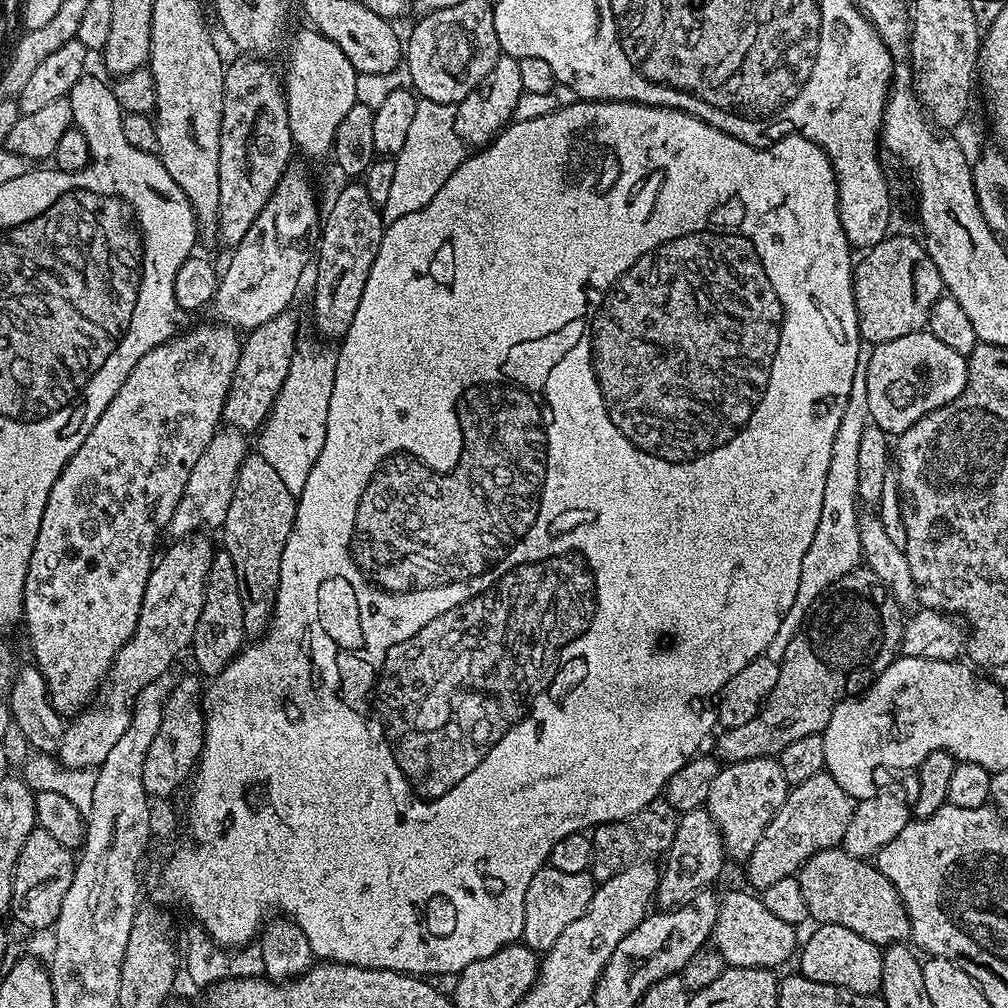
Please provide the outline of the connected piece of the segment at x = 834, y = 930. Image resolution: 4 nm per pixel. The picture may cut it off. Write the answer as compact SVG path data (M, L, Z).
M822 924L813 929L812 937L805 944L803 941L798 952L799 975L810 978L814 982L826 982L830 986L846 986L846 990L854 990L854 994L877 995L882 986L884 953L881 945L866 942L862 934L854 934L854 930L846 930L846 926Z

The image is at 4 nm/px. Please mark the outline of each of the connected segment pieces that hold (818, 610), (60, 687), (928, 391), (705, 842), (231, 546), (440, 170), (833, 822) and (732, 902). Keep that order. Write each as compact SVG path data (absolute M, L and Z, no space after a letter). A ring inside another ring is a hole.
M861 566L838 578L838 582L831 584L808 609L804 623L794 634L790 646L786 646L786 654L778 662L778 682L774 682L774 690L770 690L759 714L750 718L750 722L731 725L720 737L717 735L715 755L725 765L763 756L776 758L797 738L821 735L836 707L848 697L869 688L876 677L883 674L892 665L892 661L897 659L906 619L905 613L900 612L903 612L901 605L896 603L892 593L874 575L871 568Z
M223 322L214 324L200 324L189 332L181 331L164 344L154 346L142 358L138 358L138 366L130 370L126 382L114 394L110 406L102 410L102 418L94 422L94 430L86 434L86 442L78 446L78 450L66 462L62 474L58 474L58 482L50 490L50 498L46 502L46 510L42 514L42 526L38 530L38 538L34 542L34 554L30 554L30 566L26 574L26 586L24 587L24 615L23 627L28 627L28 640L32 643L32 656L35 667L39 668L48 687L48 698L61 714L79 713L87 709L93 703L92 695L101 691L102 685L108 679L108 673L112 670L112 663L122 646L134 634L138 626L138 614L142 610L142 598L146 590L146 582L152 573L154 557L157 555L156 543L160 535L171 525L172 515L186 490L186 482L190 479L190 470L194 470L194 462L202 458L202 450L210 446L218 429L224 420L224 407L226 406L226 394L232 385L234 378L234 366L238 366L238 354L242 343L237 329L229 327Z
M927 330L877 344L871 351L864 368L868 415L871 423L889 436L899 436L927 413L948 405L968 384L967 357L943 345Z
M707 807L683 813L676 822L674 842L663 857L664 868L662 864L659 869L660 881L656 887L655 903L664 910L693 903L699 892L713 887L712 883L719 878L724 868L724 860L724 839L720 837L718 826Z
M258 454L244 457L222 525L222 548L230 554L230 562L234 562L234 570L238 574L238 595L242 597L245 637L263 636L272 622L282 566L282 550L286 550L286 538L290 538L294 526L296 501L297 497L286 490L282 478L278 478L277 472L272 469L270 462L266 462L266 458Z
M421 99L414 110L414 119L410 122L410 130L406 134L406 143L400 153L394 157L394 179L390 195L382 206L385 221L406 218L406 214L414 214L422 210L442 190L446 178L458 170L458 166L466 159L466 145L454 130L456 109L450 104L436 104L432 100Z
M828 771L814 774L814 778L806 778L806 782L795 785L789 791L786 802L774 814L770 826L766 826L766 834L758 838L758 846L747 858L748 880L753 889L762 890L778 882L778 878L796 876L800 868L816 852L824 848L835 848L846 834L846 826L850 826L850 818L854 814L856 804Z
M747 891L728 892L719 897L720 909L714 922L711 943L722 954L725 965L733 968L779 969L779 964L786 963L791 956L793 959L797 951L797 925L782 922L782 918L766 910L763 899L755 891Z

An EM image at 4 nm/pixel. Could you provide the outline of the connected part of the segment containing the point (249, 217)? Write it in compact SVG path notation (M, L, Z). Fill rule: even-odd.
M244 54L239 57L241 60L236 60L227 65L224 69L224 85L222 86L222 134L220 135L220 149L218 150L218 202L220 203L220 227L218 229L219 239L224 239L229 246L235 246L236 244L242 242L242 238L246 237L246 232L250 229L251 223L254 222L255 219L258 218L259 214L262 212L262 208L266 206L266 202L270 198L275 187L278 186L279 180L282 179L286 170L289 169L290 163L288 163L288 159L291 158L292 152L294 153L294 145L292 143L292 135L290 134L290 118L288 117L288 107L286 106L286 94L284 93L284 82L279 71L275 72L274 69L271 68L270 65L267 64L267 59L257 58L252 54Z

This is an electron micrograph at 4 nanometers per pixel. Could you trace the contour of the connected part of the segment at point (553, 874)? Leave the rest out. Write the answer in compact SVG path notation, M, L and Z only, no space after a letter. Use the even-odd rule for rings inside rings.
M545 866L530 878L530 886L526 886L526 906L524 907L523 943L533 952L543 954L558 942L562 930L570 926L570 922L578 922L582 914L590 906L590 898L594 898L597 881L593 880L591 871L568 874L551 866Z

